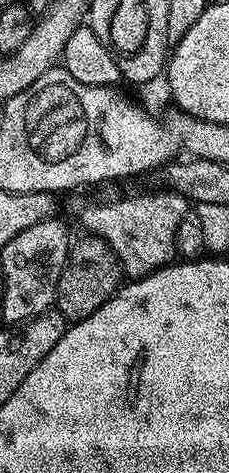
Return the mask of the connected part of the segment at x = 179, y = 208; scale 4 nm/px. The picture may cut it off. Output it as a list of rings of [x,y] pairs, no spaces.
[[[141,192],[138,196],[125,196],[122,200],[101,200],[98,204],[89,204],[81,212],[81,224],[90,236],[97,236],[109,243],[109,249],[116,254],[121,263],[121,271],[126,277],[140,278],[151,274],[156,268],[163,268],[174,259],[175,230],[183,218],[190,215],[191,204],[177,192]]]

